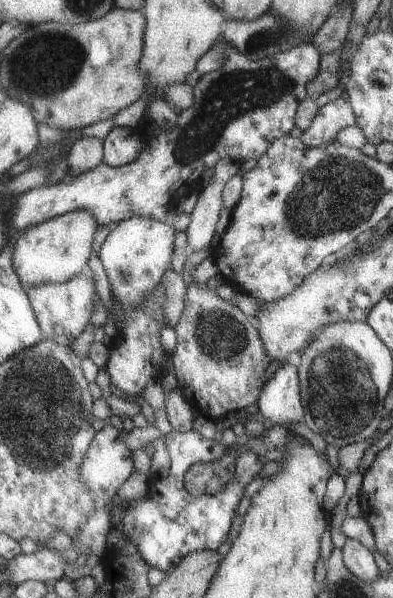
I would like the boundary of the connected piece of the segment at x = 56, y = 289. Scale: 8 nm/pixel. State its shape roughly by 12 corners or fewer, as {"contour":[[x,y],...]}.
{"contour":[[85,268],[65,284],[27,286],[45,338],[67,346],[99,300]]}

